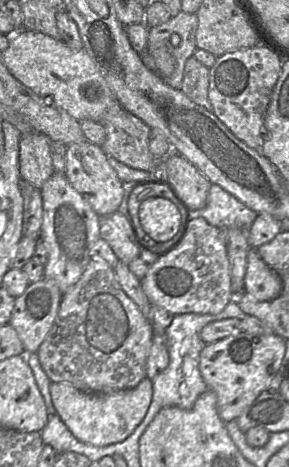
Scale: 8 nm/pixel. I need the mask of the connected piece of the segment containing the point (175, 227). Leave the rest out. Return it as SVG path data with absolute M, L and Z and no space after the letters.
M151 196L139 207L139 220L144 232L155 242L172 240L181 232L181 214L167 197Z

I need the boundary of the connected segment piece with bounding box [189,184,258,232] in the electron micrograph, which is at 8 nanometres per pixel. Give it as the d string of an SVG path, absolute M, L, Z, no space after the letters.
M212 184L208 193L206 206L193 211L190 207L190 219L201 217L220 229L239 229L248 231L258 213L225 191Z

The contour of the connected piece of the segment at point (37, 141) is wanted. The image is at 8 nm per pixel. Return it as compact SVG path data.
M36 131L22 135L20 139L21 179L40 190L55 172L51 145L49 137Z

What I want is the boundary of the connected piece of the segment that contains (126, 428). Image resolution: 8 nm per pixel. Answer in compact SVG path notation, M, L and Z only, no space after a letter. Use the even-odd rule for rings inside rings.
M145 378L132 389L86 392L68 383L51 381L50 395L57 414L79 441L103 447L123 442L142 422L152 401L153 383Z

